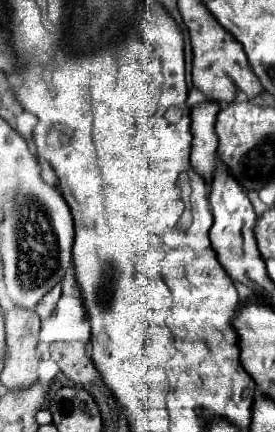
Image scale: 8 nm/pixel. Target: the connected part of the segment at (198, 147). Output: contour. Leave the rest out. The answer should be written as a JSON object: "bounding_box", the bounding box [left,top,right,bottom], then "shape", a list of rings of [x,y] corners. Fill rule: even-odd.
{"bounding_box":[191,102,219,184],"shape":[[[203,102],[195,108],[191,108],[191,132],[193,132],[193,154],[191,154],[191,162],[193,168],[205,178],[205,182],[209,184],[209,178],[213,178],[213,170],[215,170],[215,156],[217,156],[217,134],[215,134],[215,116],[219,112],[219,104],[217,102]]]}

